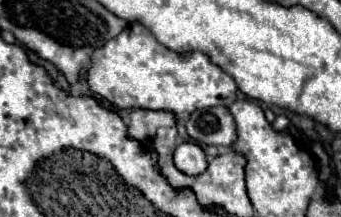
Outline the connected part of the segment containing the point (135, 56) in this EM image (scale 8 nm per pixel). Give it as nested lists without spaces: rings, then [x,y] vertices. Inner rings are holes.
[[[141,23],[127,25],[117,39],[93,51],[87,83],[95,95],[113,103],[117,109],[163,109],[175,115],[191,115],[197,109],[215,105],[227,107],[237,95],[235,81],[213,65],[207,55],[177,55],[157,43],[151,31]]]

